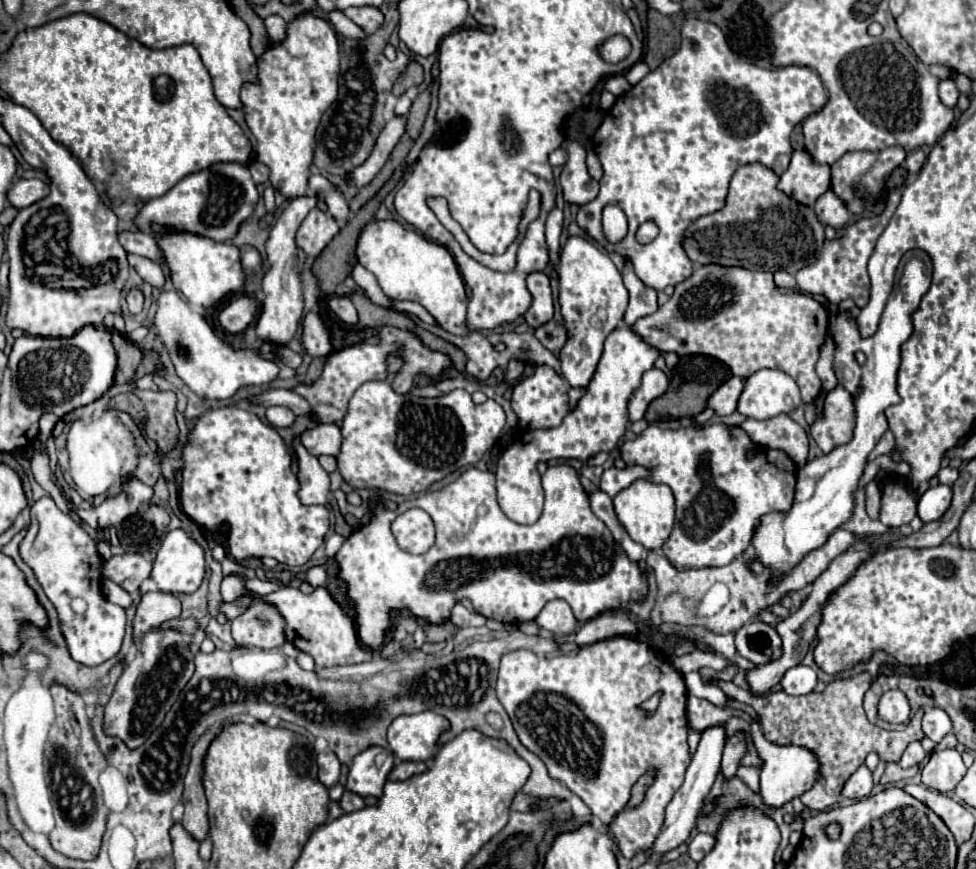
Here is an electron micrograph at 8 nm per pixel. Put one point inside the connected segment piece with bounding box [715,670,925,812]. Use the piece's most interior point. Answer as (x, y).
(832, 723)

